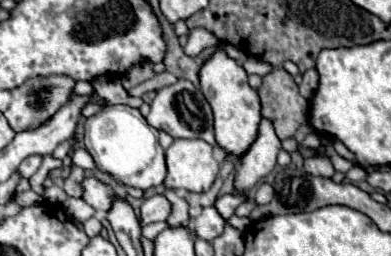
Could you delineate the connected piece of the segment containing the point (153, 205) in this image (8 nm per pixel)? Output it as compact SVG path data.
M163 194L147 198L141 206L141 226L151 222L165 222L171 214L171 202Z

